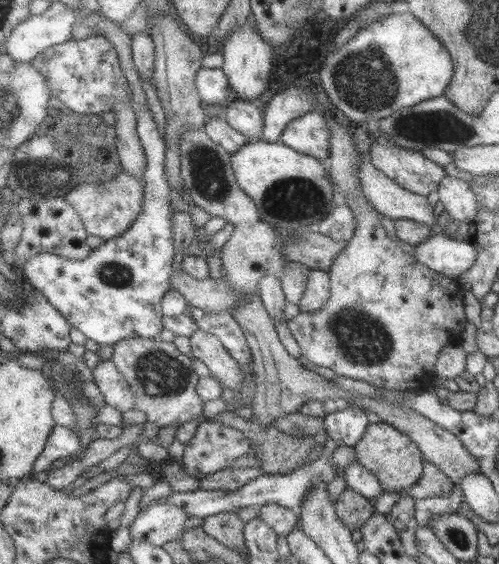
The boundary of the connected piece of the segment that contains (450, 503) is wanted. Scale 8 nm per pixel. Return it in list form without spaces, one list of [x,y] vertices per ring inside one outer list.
[[[454,484],[446,497],[432,496],[414,502],[414,520],[416,526],[427,526],[428,519],[442,516],[443,513],[456,513],[463,501],[462,490]]]

